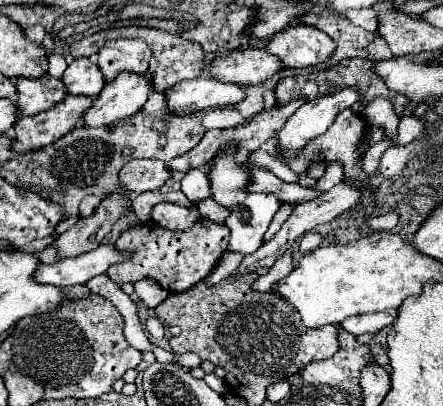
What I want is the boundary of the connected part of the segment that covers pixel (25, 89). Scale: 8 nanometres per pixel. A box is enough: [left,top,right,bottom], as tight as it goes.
[17,75,67,115]

